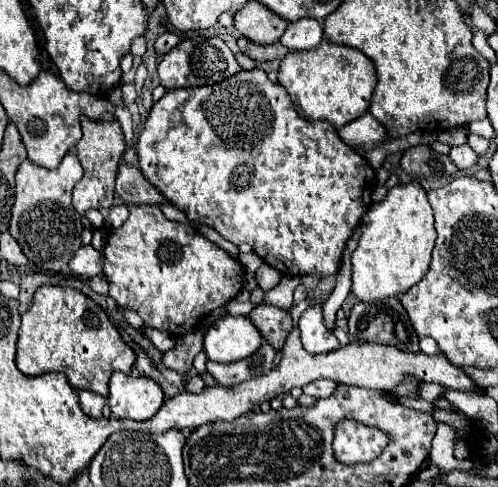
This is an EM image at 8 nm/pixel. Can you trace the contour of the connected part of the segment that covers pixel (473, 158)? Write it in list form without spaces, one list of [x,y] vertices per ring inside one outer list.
[[[467,144],[451,148],[449,158],[453,160],[453,164],[455,164],[459,170],[467,170],[467,168],[475,166],[475,164],[477,164],[477,160],[479,160],[479,156],[477,156],[477,154],[467,146]]]

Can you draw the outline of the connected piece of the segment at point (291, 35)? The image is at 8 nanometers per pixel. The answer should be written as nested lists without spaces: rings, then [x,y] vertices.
[[[301,18],[301,22],[289,22],[281,44],[289,50],[311,50],[319,46],[323,40],[321,22],[313,22],[313,18]]]

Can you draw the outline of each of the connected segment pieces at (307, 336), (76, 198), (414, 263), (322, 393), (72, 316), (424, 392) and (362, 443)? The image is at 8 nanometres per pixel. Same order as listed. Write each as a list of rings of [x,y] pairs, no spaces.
[[[321,306],[307,308],[299,318],[299,330],[301,330],[301,344],[311,354],[331,352],[339,348],[339,340],[331,330],[323,324]]]
[[[81,116],[81,130],[83,130],[83,138],[77,142],[75,148],[77,148],[77,158],[79,158],[81,166],[83,166],[83,178],[73,188],[73,206],[75,206],[75,210],[85,220],[85,212],[89,208],[105,210],[105,208],[111,208],[113,206],[115,174],[117,174],[117,166],[121,162],[121,156],[125,152],[125,138],[123,138],[123,130],[121,130],[121,126],[119,126],[117,120],[113,120],[113,122],[95,122],[95,120],[89,120],[87,116]]]
[[[419,180],[393,186],[381,202],[375,202],[367,210],[361,220],[361,238],[351,260],[351,292],[363,302],[375,302],[407,292],[419,282],[419,278],[425,276],[435,238],[437,232],[433,226],[433,210]]]
[[[315,380],[315,382],[309,382],[307,386],[303,386],[301,390],[313,398],[329,398],[335,388],[337,388],[337,384],[331,380]]]
[[[41,286],[29,310],[21,316],[15,362],[27,376],[63,372],[75,390],[91,390],[107,396],[111,374],[115,370],[129,374],[135,364],[135,352],[123,342],[95,300],[75,288]]]
[[[431,382],[431,384],[421,384],[421,398],[423,400],[437,400],[437,398],[441,398],[443,394],[445,394],[445,390],[447,388],[443,388],[443,386],[437,386],[435,382]]]
[[[343,420],[335,428],[333,450],[335,450],[335,458],[343,464],[369,462],[377,458],[387,444],[389,444],[387,434],[353,420],[349,422]]]

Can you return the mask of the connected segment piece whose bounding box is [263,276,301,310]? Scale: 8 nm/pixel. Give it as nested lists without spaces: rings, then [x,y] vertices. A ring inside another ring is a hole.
[[[283,276],[275,288],[271,288],[263,294],[263,304],[273,304],[273,306],[279,306],[283,310],[291,310],[293,290],[297,288],[299,282],[301,282],[299,276],[291,276],[291,278]]]

